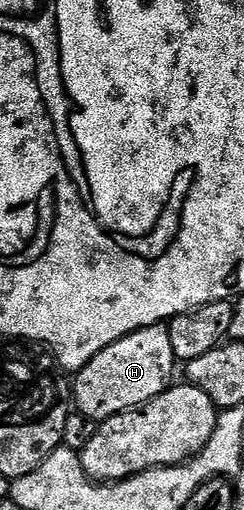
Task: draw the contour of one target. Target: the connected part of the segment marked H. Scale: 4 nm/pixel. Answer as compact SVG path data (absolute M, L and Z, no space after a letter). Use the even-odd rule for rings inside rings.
M160 324L141 328L109 344L109 348L97 352L85 368L78 370L73 378L74 409L97 424L115 414L134 410L172 385L171 373L175 366L177 359L173 356L173 344L169 344L167 326Z

